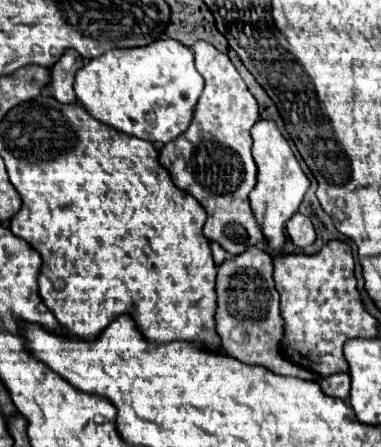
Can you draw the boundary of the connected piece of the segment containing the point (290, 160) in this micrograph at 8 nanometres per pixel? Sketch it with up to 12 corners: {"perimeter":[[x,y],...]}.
{"perimeter":[[273,120],[251,128],[251,208],[283,248],[309,178]]}

